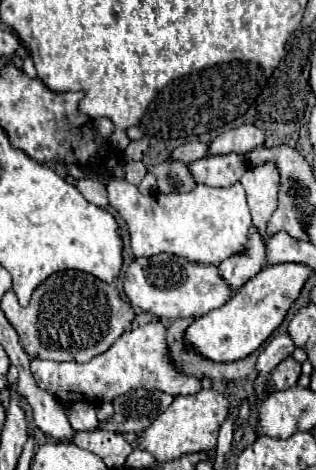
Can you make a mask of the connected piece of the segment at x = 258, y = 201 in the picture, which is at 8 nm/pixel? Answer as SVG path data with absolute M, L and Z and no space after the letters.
M272 163L260 165L256 169L248 169L240 179L248 197L248 207L252 213L254 227L258 229L264 243L270 241L270 235L266 233L266 223L276 209L278 181L280 181L280 175L276 173L276 167Z

